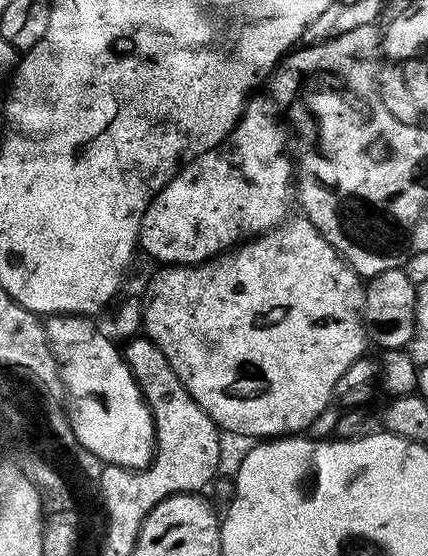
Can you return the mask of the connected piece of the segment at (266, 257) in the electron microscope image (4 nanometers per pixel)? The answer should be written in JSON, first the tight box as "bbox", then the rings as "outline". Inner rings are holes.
{"bbox":[143,217,369,441],"outline":[[[306,217],[288,218],[286,223],[258,235],[256,239],[249,239],[230,251],[224,251],[213,259],[206,259],[203,263],[193,263],[189,267],[176,267],[163,265],[159,272],[151,279],[147,287],[145,302],[143,304],[143,327],[146,338],[156,343],[165,353],[169,365],[177,373],[177,377],[187,386],[188,393],[205,413],[211,422],[219,428],[220,432],[232,431],[235,435],[248,435],[251,441],[266,441],[280,437],[295,437],[306,429],[310,423],[315,423],[323,415],[327,406],[332,406],[335,386],[341,373],[353,365],[353,361],[364,358],[367,345],[369,346],[369,327],[363,314],[364,284],[360,276],[355,274],[350,263],[334,251],[329,241],[312,225]]]}

